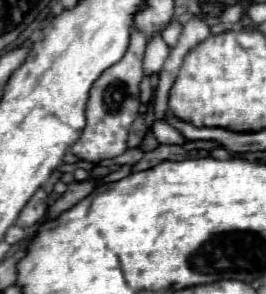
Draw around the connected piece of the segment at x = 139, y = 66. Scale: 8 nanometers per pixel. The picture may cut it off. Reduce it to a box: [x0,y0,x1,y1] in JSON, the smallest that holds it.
[71,28,147,162]

